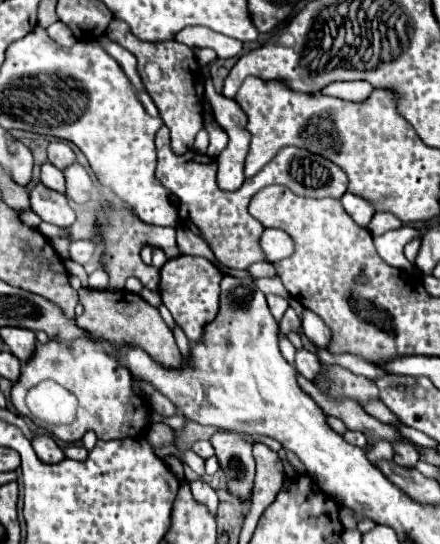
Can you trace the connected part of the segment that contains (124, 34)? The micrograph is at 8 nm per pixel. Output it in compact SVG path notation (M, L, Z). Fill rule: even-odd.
M113 19L107 29L107 37L117 41L121 47L131 51L137 57L137 71L143 79L145 91L151 95L153 103L159 109L159 117L171 131L171 149L177 155L183 155L193 149L193 139L195 135L203 129L203 105L201 105L201 91L203 91L203 81L201 81L201 71L197 65L197 59L193 55L193 49L187 45L181 45L177 41L161 41L161 43L145 43L133 37L129 25L121 19ZM147 63L159 65L163 77L157 83L151 83L147 75L143 75L143 69Z

